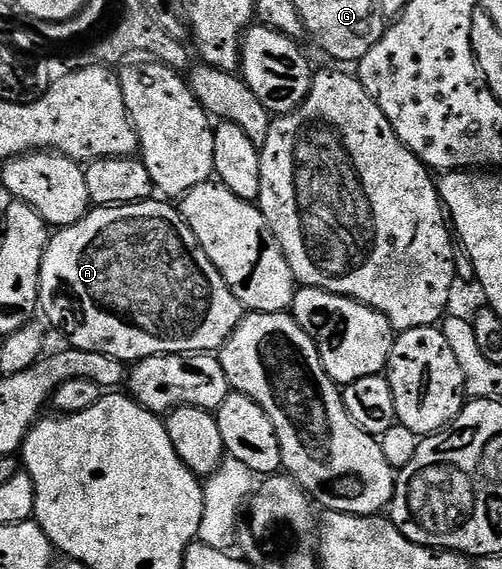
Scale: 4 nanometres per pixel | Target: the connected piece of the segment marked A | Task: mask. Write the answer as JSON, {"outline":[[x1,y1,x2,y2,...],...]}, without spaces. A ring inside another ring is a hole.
{"outline":[[150,199,148,201,138,201,135,205,107,205,104,207,90,208,79,223,58,228,50,236,49,246,43,257,43,267,41,268,41,295,39,298,39,309,45,317,57,329,65,332,65,337,70,346,74,349,82,349,87,352,99,352,105,356,124,363,136,363,144,357,158,357,160,353,213,353,220,350,225,344,225,340,235,331,235,327,241,324,243,307,235,299,235,295,227,287,223,275,207,259,207,251,199,247,199,239,191,231,191,227,181,216,180,208,173,209,164,200]]}

